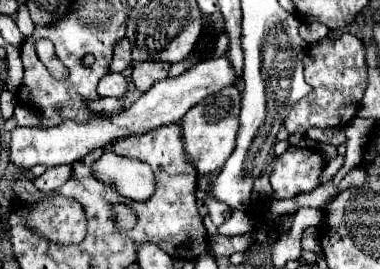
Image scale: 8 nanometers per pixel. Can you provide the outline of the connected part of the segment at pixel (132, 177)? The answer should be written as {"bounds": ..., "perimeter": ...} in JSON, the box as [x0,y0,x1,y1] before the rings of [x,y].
{"bounds":[92,151,155,201],"perimeter":[[[106,151],[106,153],[94,163],[92,175],[94,175],[94,179],[98,179],[100,183],[114,187],[122,197],[132,199],[132,201],[146,201],[150,199],[150,195],[152,195],[155,190],[154,174],[147,163],[143,163],[138,159],[114,155],[112,151]]]}

